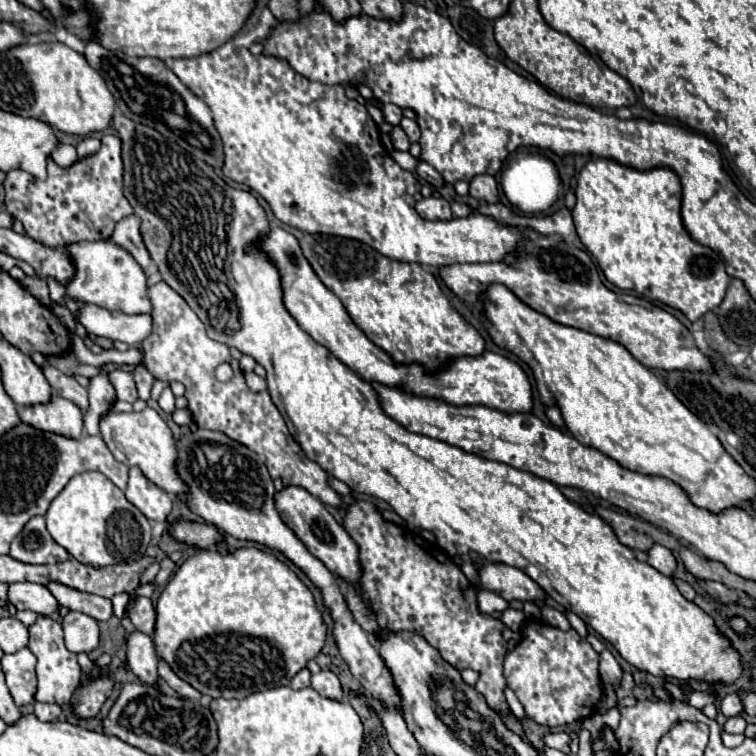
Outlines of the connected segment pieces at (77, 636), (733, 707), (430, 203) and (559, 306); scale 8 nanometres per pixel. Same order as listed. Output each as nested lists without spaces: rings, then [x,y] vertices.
[[[68,612],[64,616],[64,638],[70,652],[90,652],[98,646],[98,622],[82,612]]]
[[[736,692],[732,694],[726,694],[720,702],[720,712],[726,716],[726,718],[732,718],[732,716],[738,716],[742,712],[742,704],[740,704],[740,698],[736,696]]]
[[[422,198],[416,204],[416,212],[424,220],[450,220],[452,218],[450,204],[444,198]]]
[[[532,234],[520,242],[520,252],[522,258],[514,264],[454,264],[440,268],[440,276],[462,302],[478,312],[482,312],[478,292],[486,290],[492,282],[500,282],[508,286],[524,304],[546,314],[554,322],[596,332],[602,338],[622,344],[646,368],[714,372],[710,356],[696,346],[690,330],[674,314],[652,304],[650,300],[608,290],[598,276],[596,264],[584,250]]]

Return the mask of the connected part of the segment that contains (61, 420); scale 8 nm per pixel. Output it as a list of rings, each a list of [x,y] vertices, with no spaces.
[[[52,396],[48,404],[20,408],[20,418],[24,424],[34,426],[42,432],[60,434],[74,440],[80,440],[84,436],[80,408],[62,396]]]

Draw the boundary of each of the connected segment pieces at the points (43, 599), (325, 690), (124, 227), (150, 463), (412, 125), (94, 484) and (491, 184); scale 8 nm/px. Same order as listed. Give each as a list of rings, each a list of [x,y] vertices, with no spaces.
[[[18,582],[12,584],[8,590],[8,600],[18,608],[18,610],[32,610],[42,616],[50,616],[60,610],[58,600],[52,596],[52,592],[34,582]]]
[[[318,672],[312,676],[312,688],[324,696],[324,698],[332,698],[332,700],[338,700],[342,702],[344,700],[344,690],[342,690],[342,684],[338,680],[338,676],[334,672]]]
[[[126,216],[124,220],[120,220],[120,224],[116,224],[110,242],[122,246],[124,250],[128,250],[132,254],[132,258],[142,266],[142,270],[146,272],[150,266],[150,256],[148,250],[144,248],[142,236],[140,236],[140,220],[136,220],[136,216]]]
[[[146,408],[142,412],[130,412],[130,414],[108,414],[106,418],[100,420],[100,432],[106,446],[110,448],[110,452],[118,462],[126,466],[140,466],[142,474],[152,484],[172,494],[174,498],[180,498],[190,492],[188,484],[178,476],[176,470],[176,462],[178,462],[176,440],[172,438],[170,428],[154,408]]]
[[[402,118],[400,126],[402,126],[402,130],[406,132],[406,136],[410,138],[410,142],[418,142],[418,140],[420,140],[420,128],[418,128],[416,120],[410,120],[410,118]]]
[[[84,472],[74,476],[52,500],[46,512],[46,526],[52,538],[66,548],[72,558],[94,568],[142,558],[152,538],[150,520],[100,472]]]
[[[480,174],[470,182],[470,196],[482,202],[498,202],[498,182],[490,174]]]

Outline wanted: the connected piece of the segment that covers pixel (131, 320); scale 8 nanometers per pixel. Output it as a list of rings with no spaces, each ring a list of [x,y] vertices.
[[[66,298],[66,306],[72,314],[78,316],[88,334],[104,336],[110,340],[122,340],[130,346],[140,344],[152,334],[152,316],[150,314],[124,314],[110,312],[100,306],[80,304]]]

